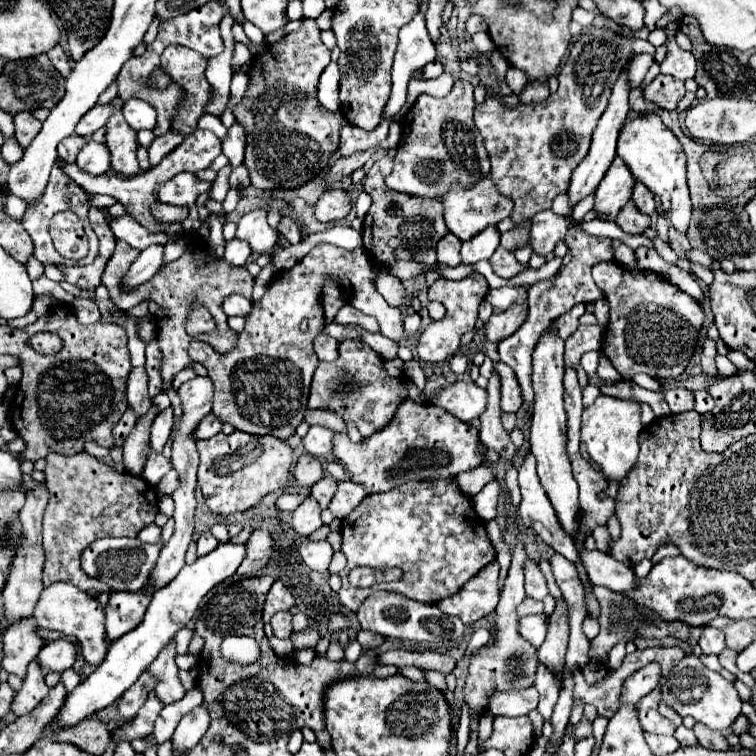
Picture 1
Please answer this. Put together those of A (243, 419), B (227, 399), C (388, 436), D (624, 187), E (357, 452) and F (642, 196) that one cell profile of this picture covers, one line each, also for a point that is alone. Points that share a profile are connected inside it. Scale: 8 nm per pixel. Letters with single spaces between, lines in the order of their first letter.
A B
C E
D
F

